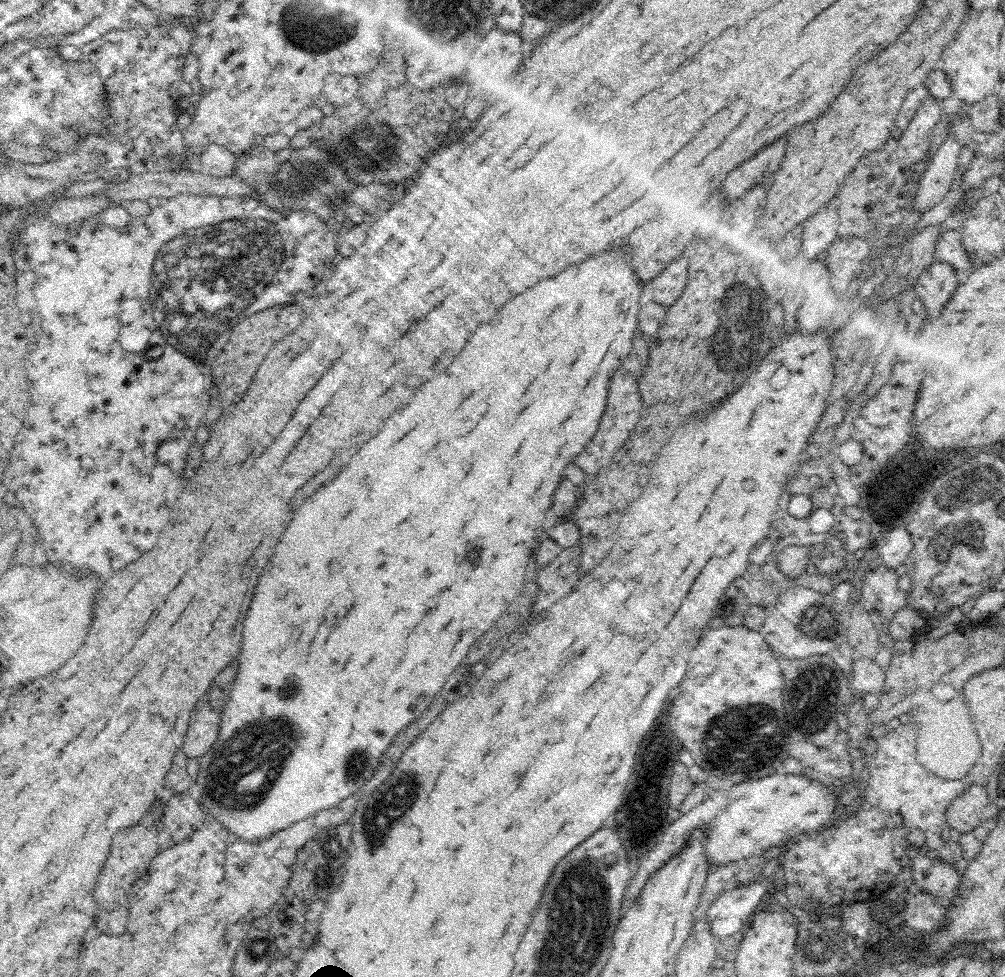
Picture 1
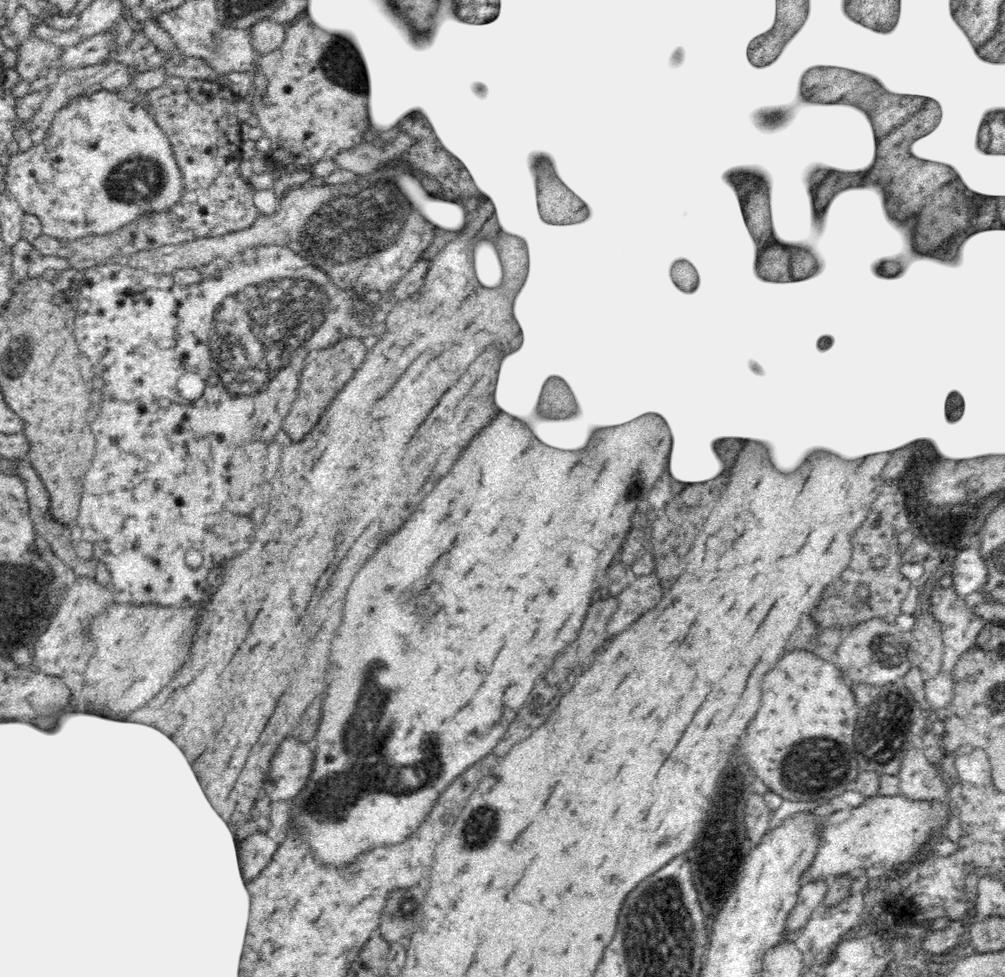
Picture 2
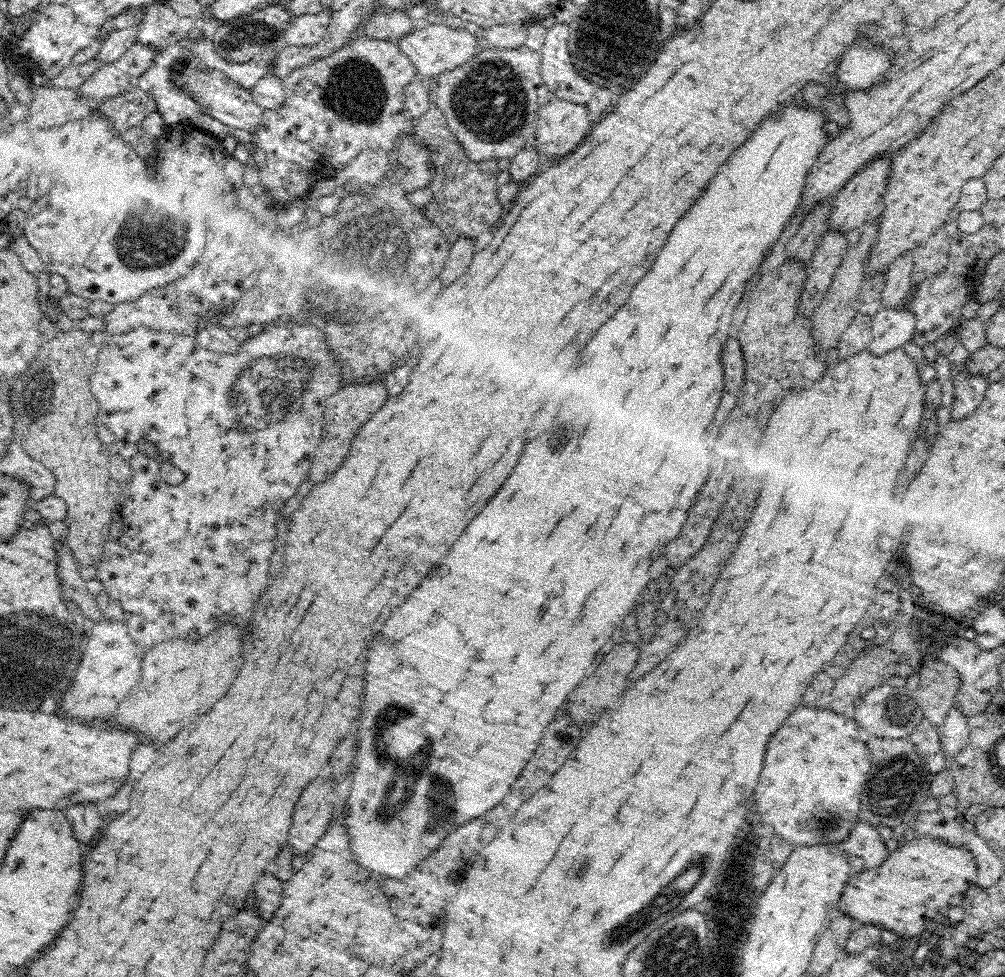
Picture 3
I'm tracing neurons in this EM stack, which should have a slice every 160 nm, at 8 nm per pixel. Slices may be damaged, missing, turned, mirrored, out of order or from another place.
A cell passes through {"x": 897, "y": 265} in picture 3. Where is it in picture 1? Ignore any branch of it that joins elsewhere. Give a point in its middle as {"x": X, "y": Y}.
{"x": 820, "y": 232}

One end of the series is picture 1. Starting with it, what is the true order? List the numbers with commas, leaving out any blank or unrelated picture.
1, 2, 3

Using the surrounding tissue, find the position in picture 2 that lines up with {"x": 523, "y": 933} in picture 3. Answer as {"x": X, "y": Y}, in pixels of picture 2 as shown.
{"x": 516, "y": 872}

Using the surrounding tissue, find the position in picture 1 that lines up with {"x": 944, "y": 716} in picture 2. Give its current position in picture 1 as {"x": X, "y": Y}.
{"x": 877, "y": 687}

